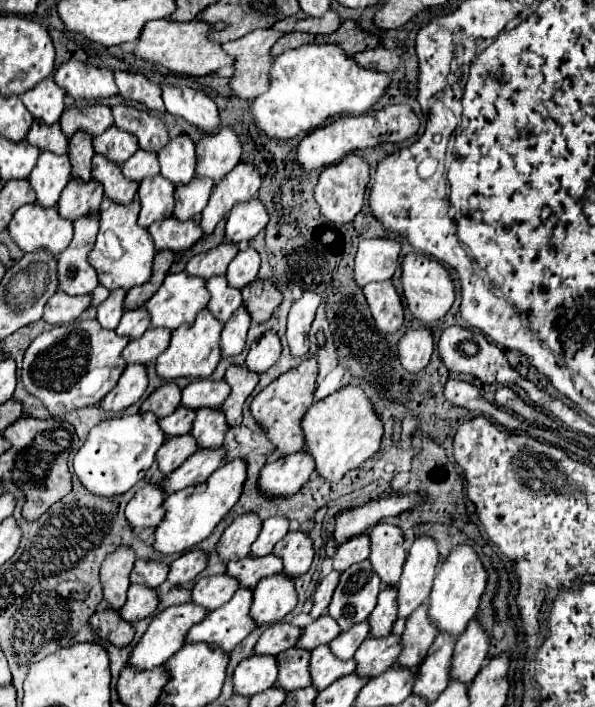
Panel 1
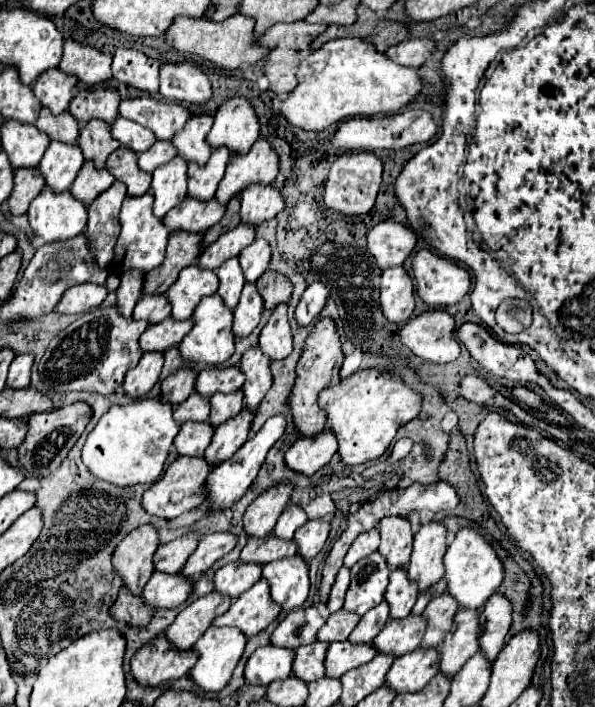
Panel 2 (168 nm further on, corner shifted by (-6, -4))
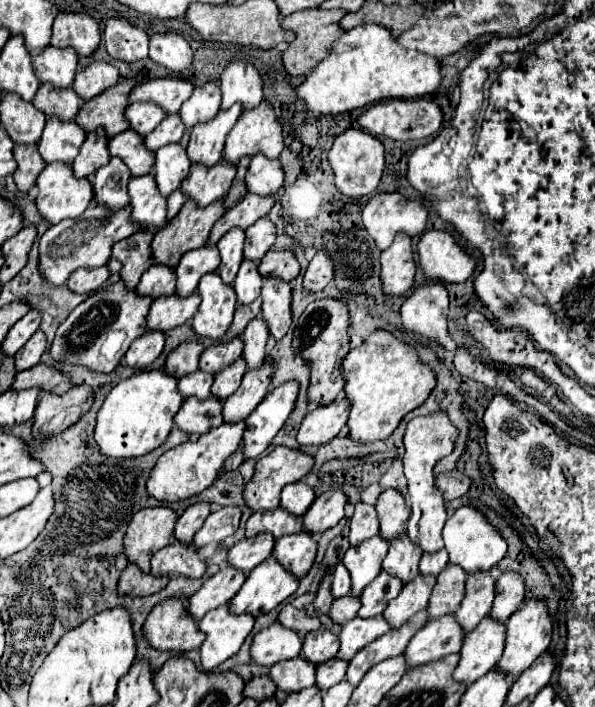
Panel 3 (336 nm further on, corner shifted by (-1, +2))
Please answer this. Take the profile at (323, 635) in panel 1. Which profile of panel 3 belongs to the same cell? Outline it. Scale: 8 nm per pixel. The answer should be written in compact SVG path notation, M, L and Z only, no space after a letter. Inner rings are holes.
M357 596L337 598L333 600L333 606L331 606L331 618L335 624L345 624L357 616L359 608L361 608L361 600Z

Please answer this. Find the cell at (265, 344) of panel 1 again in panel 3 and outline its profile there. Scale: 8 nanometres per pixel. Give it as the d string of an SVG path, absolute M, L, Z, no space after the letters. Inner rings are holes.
M267 278L261 296L263 296L263 320L269 324L269 332L275 336L275 340L281 340L291 326L291 284L281 278Z

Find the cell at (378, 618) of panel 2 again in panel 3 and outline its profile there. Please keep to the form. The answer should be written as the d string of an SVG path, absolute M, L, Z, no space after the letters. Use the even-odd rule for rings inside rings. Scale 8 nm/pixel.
M381 570L379 576L361 594L361 604L363 606L359 610L359 616L361 618L371 618L371 616L381 614L387 608L389 600L399 596L401 588L403 588L403 582L397 576L391 576L385 570Z

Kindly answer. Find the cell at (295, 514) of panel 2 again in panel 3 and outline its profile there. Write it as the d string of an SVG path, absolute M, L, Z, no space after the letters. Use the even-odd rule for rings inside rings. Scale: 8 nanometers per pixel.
M303 480L287 484L281 492L281 506L297 516L303 516L303 512L313 504L315 490L307 486Z

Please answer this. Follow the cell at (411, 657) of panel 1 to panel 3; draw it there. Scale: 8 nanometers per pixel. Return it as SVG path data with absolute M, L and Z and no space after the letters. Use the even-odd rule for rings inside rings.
M447 564L437 576L437 584L429 598L429 616L439 618L443 614L453 614L465 596L467 572L457 564Z

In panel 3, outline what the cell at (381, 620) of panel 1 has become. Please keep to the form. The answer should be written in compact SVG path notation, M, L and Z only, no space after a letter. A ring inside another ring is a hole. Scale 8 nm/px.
M407 534L397 536L389 542L389 552L383 560L383 568L399 576L403 584L413 580L413 576L419 574L419 560L421 560L421 548L409 540Z

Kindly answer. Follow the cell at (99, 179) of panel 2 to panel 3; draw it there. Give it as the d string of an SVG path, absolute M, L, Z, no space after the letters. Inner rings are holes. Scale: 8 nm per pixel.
M97 128L87 136L85 144L81 146L73 162L73 172L77 178L91 178L101 164L109 162L111 156L109 156L107 144L109 144L109 138L103 128Z

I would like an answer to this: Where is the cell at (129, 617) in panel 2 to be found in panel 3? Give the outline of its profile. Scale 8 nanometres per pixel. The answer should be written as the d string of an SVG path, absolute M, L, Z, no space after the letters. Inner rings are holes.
M127 564L127 568L121 574L119 580L119 592L121 594L135 594L135 596L147 596L155 594L161 588L165 588L169 582L169 576L153 576L145 574L137 564Z

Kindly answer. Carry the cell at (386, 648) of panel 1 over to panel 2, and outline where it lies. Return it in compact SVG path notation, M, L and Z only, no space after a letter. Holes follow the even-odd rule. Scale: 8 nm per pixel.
M406 616L402 622L388 622L374 638L372 646L378 654L392 654L394 658L400 658L418 648L426 630L424 624L422 616Z

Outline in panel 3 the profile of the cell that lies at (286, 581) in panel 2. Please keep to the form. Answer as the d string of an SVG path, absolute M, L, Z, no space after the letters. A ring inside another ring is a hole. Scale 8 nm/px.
M305 530L297 532L297 534L281 536L281 540L277 540L277 544L275 544L273 556L277 556L277 560L281 560L281 564L285 564L285 568L289 568L297 578L301 578L309 572L309 568L315 562L317 542Z

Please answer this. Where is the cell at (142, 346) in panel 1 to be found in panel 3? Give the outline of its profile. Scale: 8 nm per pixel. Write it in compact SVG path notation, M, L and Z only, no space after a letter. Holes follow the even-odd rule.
M197 292L189 296L159 296L153 300L149 316L147 316L147 328L149 330L161 330L167 332L171 328L177 328L193 318L201 304L201 296Z

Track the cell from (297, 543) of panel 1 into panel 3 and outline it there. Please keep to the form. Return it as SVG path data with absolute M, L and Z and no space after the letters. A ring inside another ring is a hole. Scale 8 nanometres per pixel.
M331 488L323 492L303 514L305 530L311 534L321 534L329 530L345 516L345 504L347 504L347 494L341 488Z

